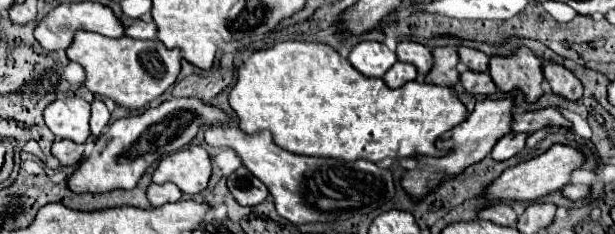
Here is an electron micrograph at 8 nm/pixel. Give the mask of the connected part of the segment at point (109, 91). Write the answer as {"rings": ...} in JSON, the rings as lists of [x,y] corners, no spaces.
{"rings":[[[75,32],[67,58],[79,62],[85,70],[85,86],[99,96],[113,98],[119,106],[139,110],[161,96],[175,80],[181,68],[181,52],[167,50],[159,40],[135,40],[129,36],[107,38],[91,32]]]}

